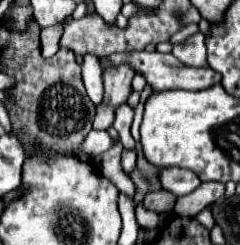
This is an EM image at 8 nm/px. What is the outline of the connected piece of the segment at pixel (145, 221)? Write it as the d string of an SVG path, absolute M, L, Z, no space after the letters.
M139 204L139 206L135 208L135 212L137 212L137 222L139 222L141 228L157 228L159 214L155 214L155 212L147 212L147 210L143 208L143 204Z

